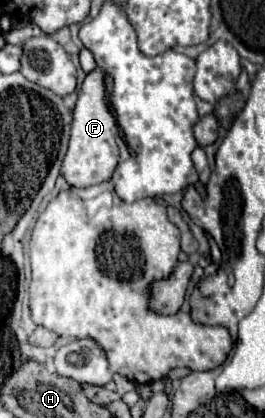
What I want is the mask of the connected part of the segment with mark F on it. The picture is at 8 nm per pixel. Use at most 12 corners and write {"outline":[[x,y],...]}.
{"outline":[[104,72],[86,74],[62,176],[88,188],[118,164]]}

